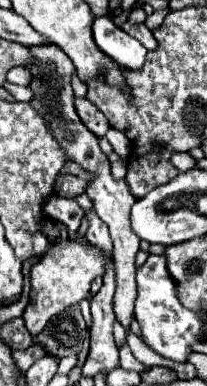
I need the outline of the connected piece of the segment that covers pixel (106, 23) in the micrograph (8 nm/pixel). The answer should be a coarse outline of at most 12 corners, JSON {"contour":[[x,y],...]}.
{"contour":[[109,17],[93,21],[95,45],[125,69],[141,69],[147,49]]}

